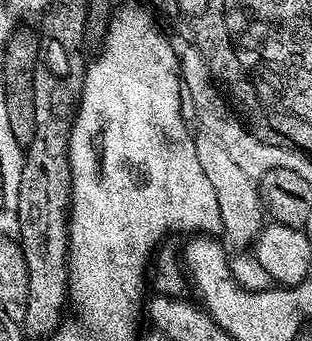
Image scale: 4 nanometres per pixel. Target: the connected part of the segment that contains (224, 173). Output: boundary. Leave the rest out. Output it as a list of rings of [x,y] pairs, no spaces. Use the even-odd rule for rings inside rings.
[[[197,136],[194,137],[193,143],[195,144],[195,156],[199,156],[199,164],[203,167],[203,173],[207,175],[211,188],[215,188],[215,200],[219,200],[221,234],[224,241],[230,247],[235,246],[233,248],[252,247],[257,235],[267,222],[258,183],[251,176],[247,176],[247,172],[243,172],[239,164],[235,164],[235,159],[224,150],[219,140],[208,136]]]

